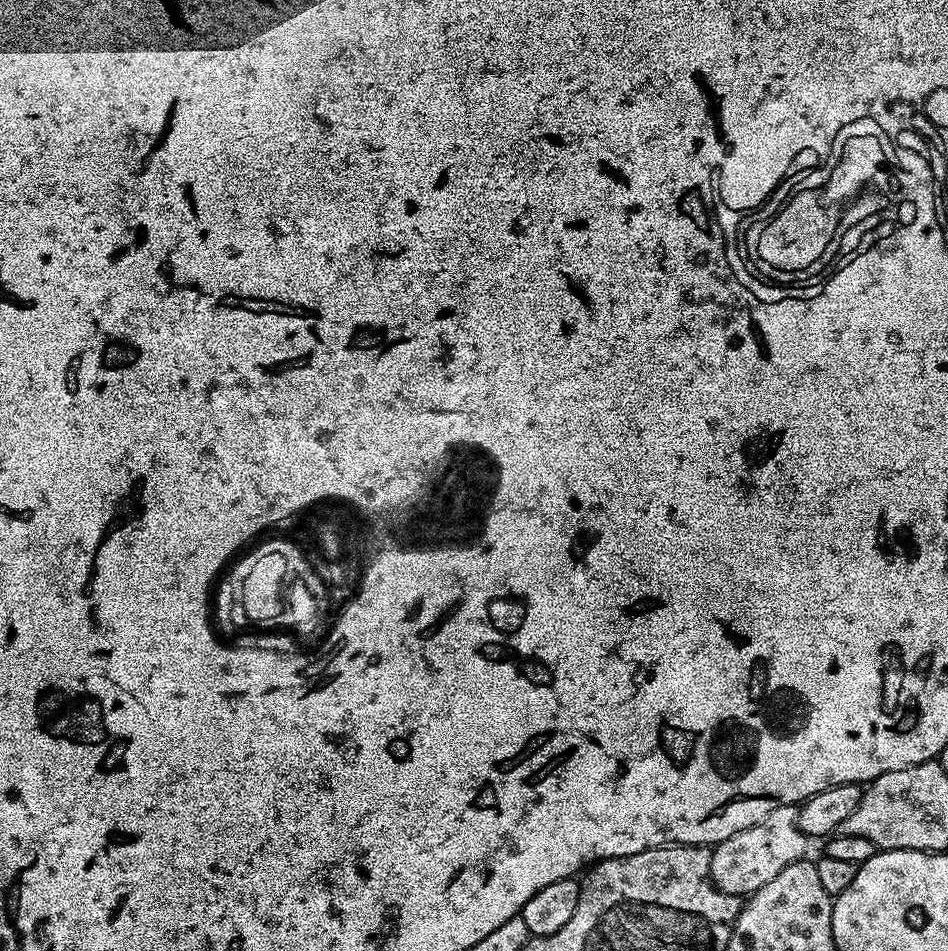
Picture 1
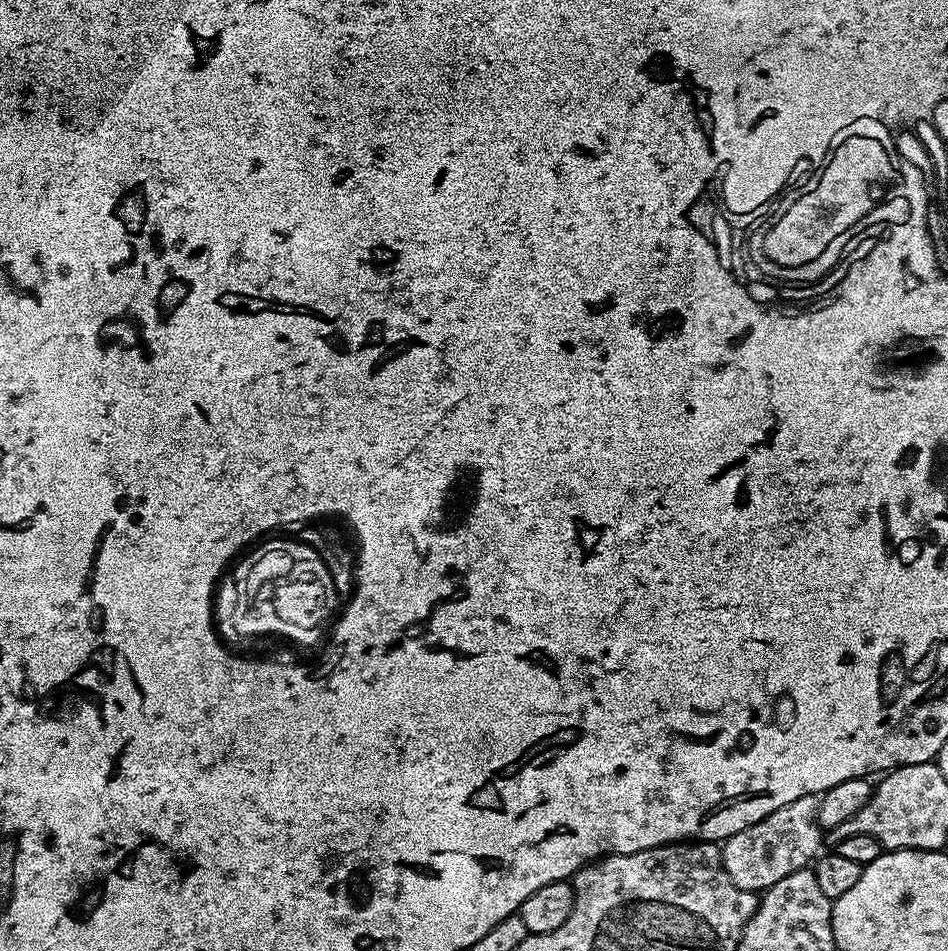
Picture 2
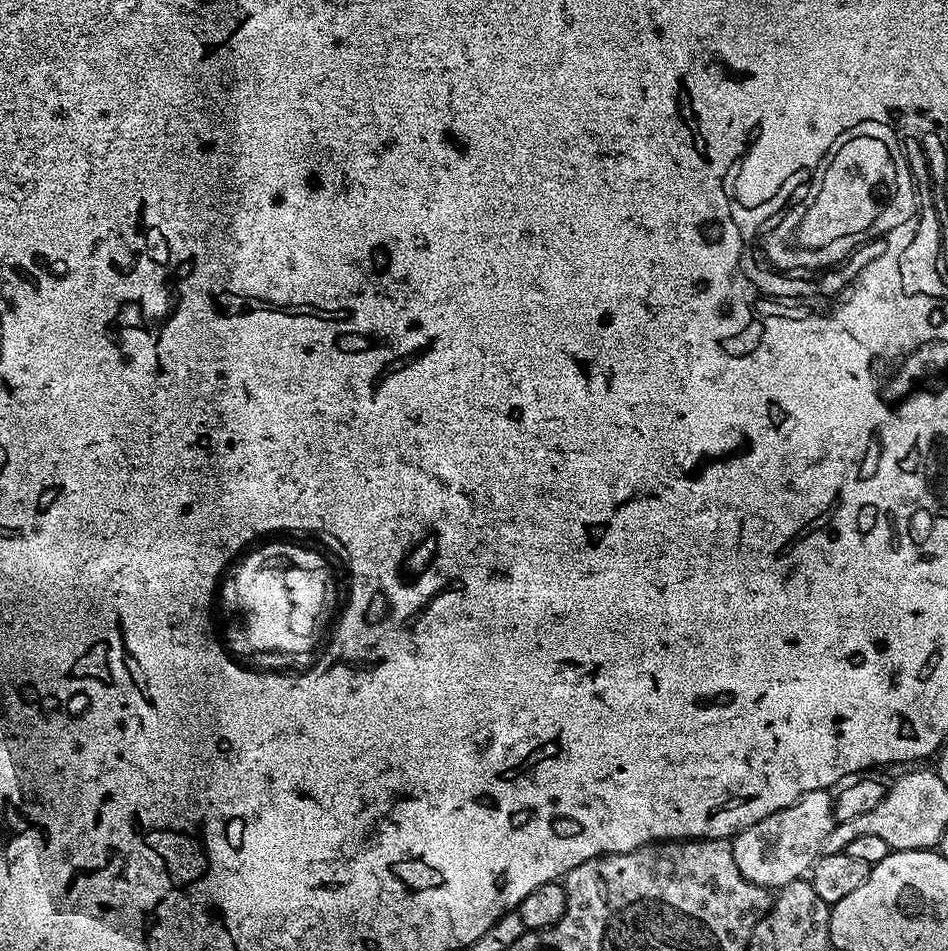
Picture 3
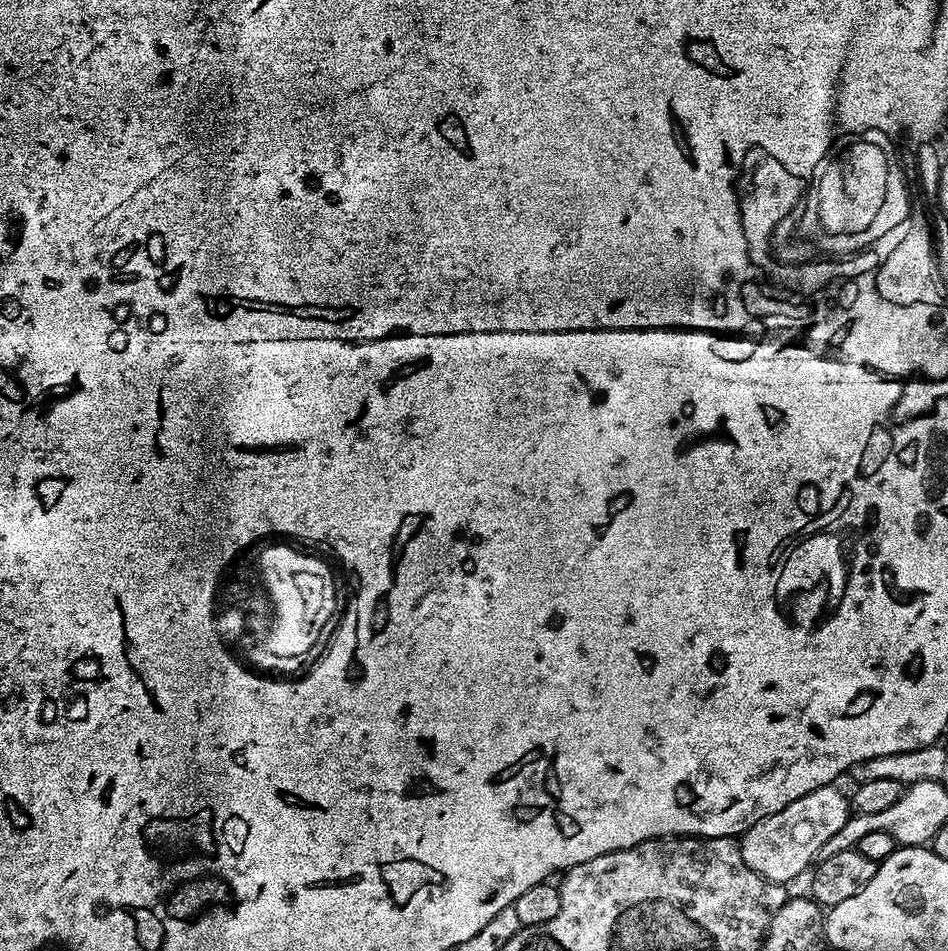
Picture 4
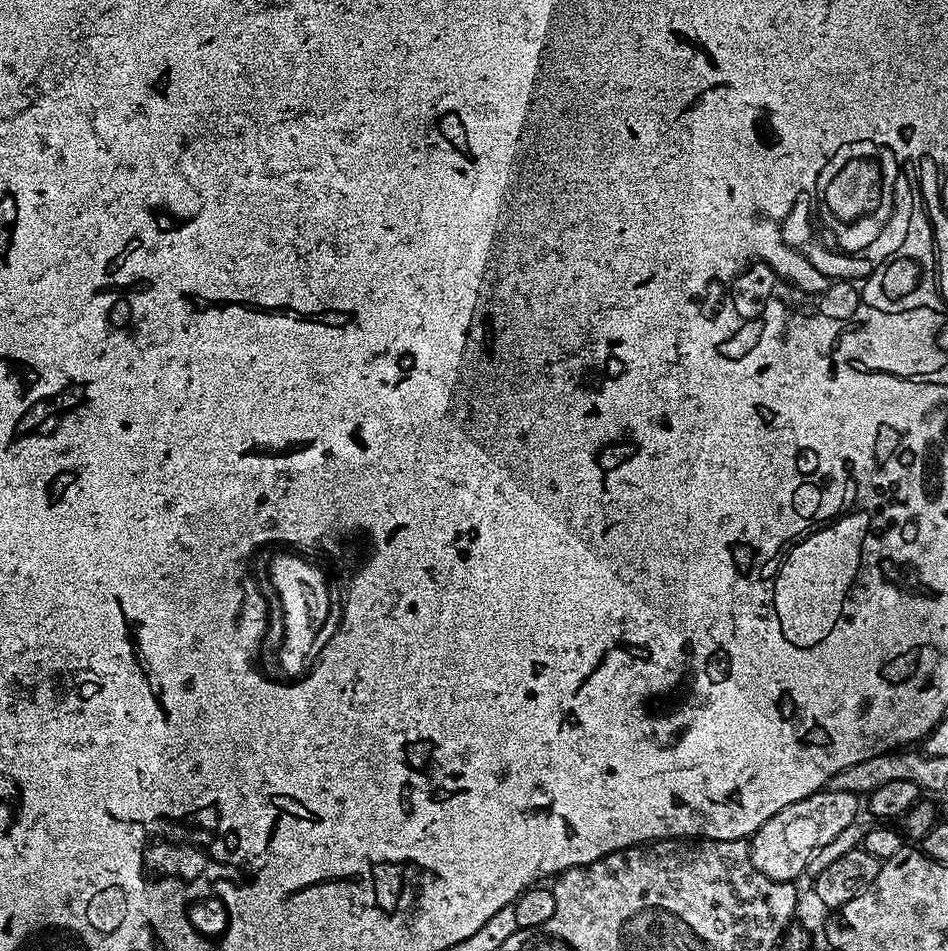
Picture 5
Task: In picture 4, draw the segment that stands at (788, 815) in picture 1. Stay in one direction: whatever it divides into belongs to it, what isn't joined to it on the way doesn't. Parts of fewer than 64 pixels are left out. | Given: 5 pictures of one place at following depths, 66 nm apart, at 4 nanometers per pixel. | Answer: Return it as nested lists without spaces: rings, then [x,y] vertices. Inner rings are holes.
[[[825,784],[790,802],[778,814],[770,814],[770,818],[762,818],[762,822],[754,822],[750,830],[739,837],[742,850],[742,862],[750,866],[762,878],[772,880],[776,884],[787,885],[788,880],[807,873],[813,867],[818,850],[833,834],[838,834],[842,826],[846,826],[850,815],[850,800],[832,784]],[[809,867],[809,868],[808,868]],[[808,868],[808,869],[807,869]]]

